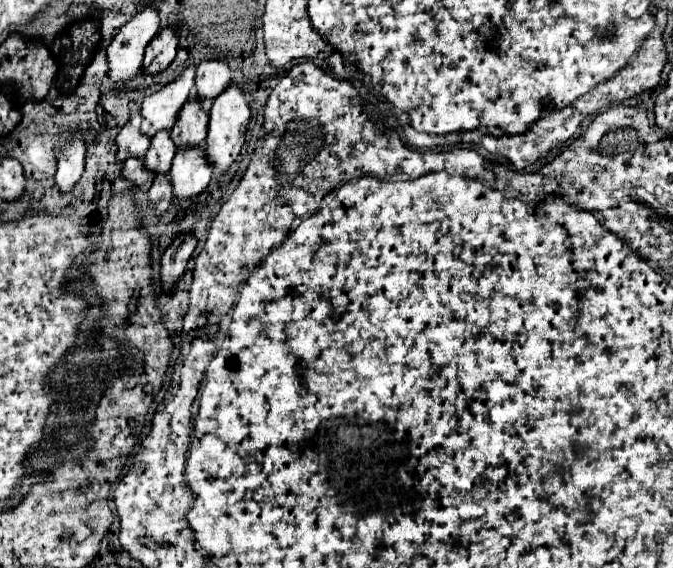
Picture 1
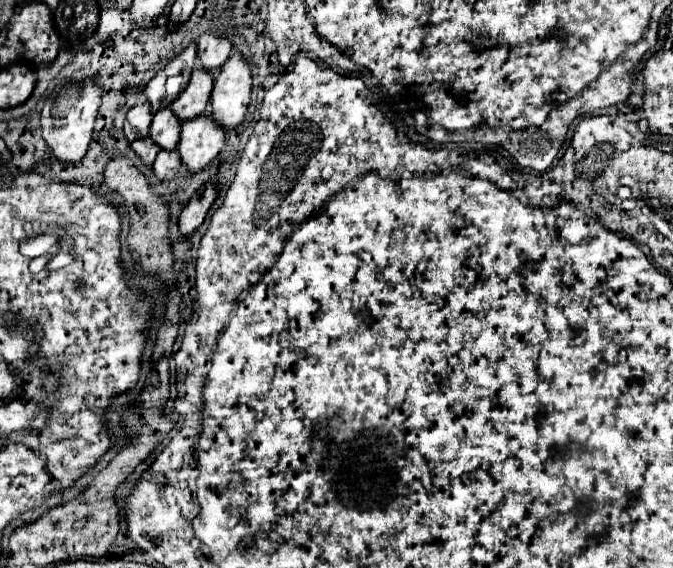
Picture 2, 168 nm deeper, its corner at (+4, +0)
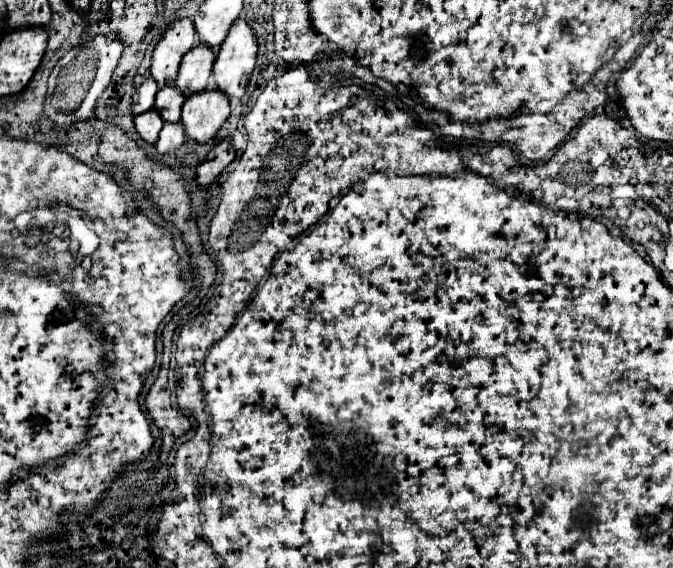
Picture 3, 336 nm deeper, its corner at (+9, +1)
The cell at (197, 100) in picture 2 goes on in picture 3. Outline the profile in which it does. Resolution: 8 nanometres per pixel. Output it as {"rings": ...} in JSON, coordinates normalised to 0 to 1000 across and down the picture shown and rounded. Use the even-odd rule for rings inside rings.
{"rings":[[[306,77],[288,81],[267,113],[267,130],[262,137],[262,155],[270,158],[273,169],[285,169],[294,158],[303,158],[309,151],[309,137],[318,116],[318,88]]]}

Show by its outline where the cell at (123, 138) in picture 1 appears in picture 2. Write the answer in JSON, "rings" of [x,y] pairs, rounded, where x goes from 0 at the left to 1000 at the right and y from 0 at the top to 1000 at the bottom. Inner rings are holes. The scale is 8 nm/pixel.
{"rings":[[[212,178],[210,185],[195,188],[195,195],[189,199],[189,210],[186,210],[186,224],[183,224],[186,245],[192,252],[198,252],[204,245],[221,241],[224,210],[227,210],[227,202],[221,202],[221,181],[218,178]]]}

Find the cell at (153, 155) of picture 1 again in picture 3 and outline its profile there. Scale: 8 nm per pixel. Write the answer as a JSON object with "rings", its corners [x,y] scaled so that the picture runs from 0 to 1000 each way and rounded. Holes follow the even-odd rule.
{"rings":[[[244,151],[232,165],[232,183],[229,187],[238,194],[244,215],[264,215],[270,183],[273,183],[273,165],[262,151]]]}

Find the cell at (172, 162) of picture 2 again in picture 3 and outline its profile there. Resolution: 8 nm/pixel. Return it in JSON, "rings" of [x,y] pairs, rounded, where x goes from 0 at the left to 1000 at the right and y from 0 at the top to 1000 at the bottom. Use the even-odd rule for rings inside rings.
{"rings":[[[244,215],[244,225],[241,225],[238,243],[232,250],[232,264],[238,271],[253,271],[270,257],[273,239],[276,239],[276,232],[273,232],[270,215]]]}

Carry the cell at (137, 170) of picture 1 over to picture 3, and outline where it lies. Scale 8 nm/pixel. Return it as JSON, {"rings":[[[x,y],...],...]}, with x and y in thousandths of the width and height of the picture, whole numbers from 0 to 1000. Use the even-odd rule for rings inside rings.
{"rings":[[[232,190],[205,201],[205,204],[199,208],[199,215],[202,215],[205,236],[208,236],[220,254],[232,254],[232,250],[235,250],[235,236],[238,236],[238,229],[241,229],[244,211],[241,211],[241,204],[235,201]]]}

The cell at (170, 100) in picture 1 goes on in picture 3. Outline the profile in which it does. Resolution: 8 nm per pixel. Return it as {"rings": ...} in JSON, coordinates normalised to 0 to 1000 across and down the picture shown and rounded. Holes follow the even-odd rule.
{"rings":[[[282,32],[259,35],[247,49],[238,74],[232,77],[232,88],[226,99],[226,120],[223,120],[226,137],[232,137],[232,144],[235,144],[235,155],[244,155],[247,148],[262,144],[270,99],[288,77],[291,77],[291,53],[288,53],[288,39]]]}

